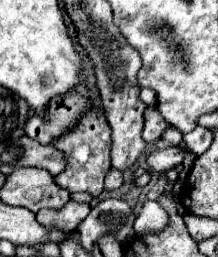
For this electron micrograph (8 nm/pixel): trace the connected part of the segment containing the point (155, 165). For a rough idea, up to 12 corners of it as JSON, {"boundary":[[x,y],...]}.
{"boundary":[[170,146],[148,154],[152,170],[166,172],[182,164],[188,150]]}

